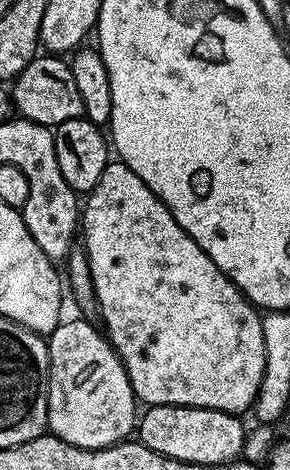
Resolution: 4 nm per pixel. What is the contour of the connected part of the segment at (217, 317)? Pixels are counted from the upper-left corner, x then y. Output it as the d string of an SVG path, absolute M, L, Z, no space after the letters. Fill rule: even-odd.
M119 159L109 161L99 176L97 186L90 190L84 198L83 233L84 229L83 248L89 260L93 295L97 299L99 318L101 317L102 321L100 324L103 326L105 336L109 338L109 344L112 345L127 371L129 382L138 402L145 407L182 405L196 409L214 409L234 415L244 414L244 409L248 410L257 400L257 393L260 391L260 385L264 379L263 317L257 306L250 303L237 290L235 283L231 283L231 279L227 279L227 275L223 275L223 271L219 271L219 267L215 267L215 263L211 263L207 251L203 251L203 247L199 247L199 243L195 243L195 239L191 239L191 235L187 235L187 231L183 231L183 227L179 227L179 223L171 215L169 208L151 191L151 187L147 187L147 183L143 183L143 179L139 179L139 175L135 175L135 171L131 171L131 167L127 167Z

